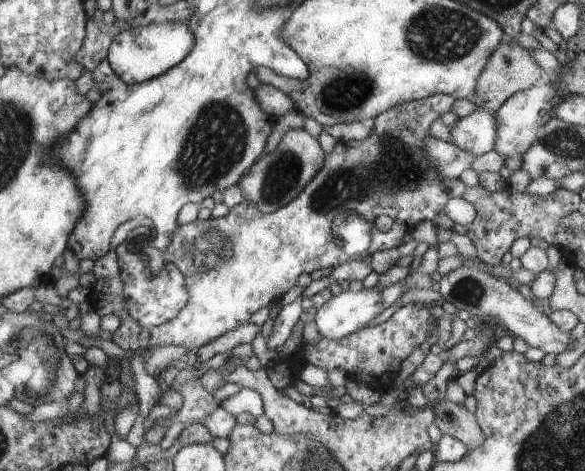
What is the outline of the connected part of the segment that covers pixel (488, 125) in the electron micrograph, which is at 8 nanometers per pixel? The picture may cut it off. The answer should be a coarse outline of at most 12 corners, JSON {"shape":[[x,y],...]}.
{"shape":[[477,110],[450,129],[451,143],[477,157],[495,150],[497,115]]}

